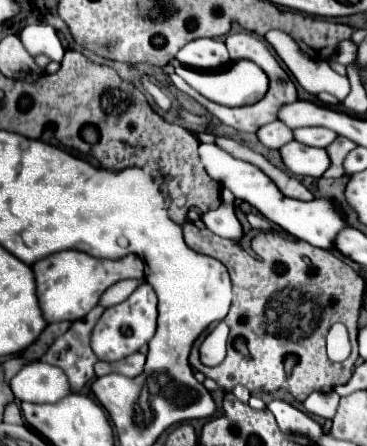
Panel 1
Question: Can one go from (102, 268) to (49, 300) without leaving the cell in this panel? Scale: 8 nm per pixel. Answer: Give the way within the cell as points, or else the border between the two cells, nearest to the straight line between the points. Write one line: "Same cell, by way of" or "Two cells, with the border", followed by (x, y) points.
Same cell, by way of (77, 283)

